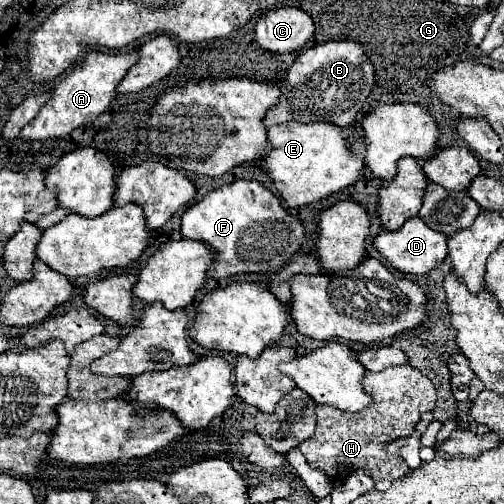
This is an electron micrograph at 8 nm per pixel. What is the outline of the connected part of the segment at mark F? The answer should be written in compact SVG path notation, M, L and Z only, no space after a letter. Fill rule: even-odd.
M238 179L208 193L182 215L182 235L210 245L216 251L216 261L210 267L210 277L224 279L236 273L266 273L282 267L304 245L300 239L300 219L290 215L280 199L262 183Z

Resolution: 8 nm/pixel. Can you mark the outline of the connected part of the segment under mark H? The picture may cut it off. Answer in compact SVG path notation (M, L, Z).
M390 367L380 373L368 371L364 377L364 389L374 401L358 413L318 405L316 433L300 445L300 451L310 467L326 471L334 481L358 469L368 469L374 477L376 489L388 489L392 481L404 477L410 469L402 457L384 453L382 445L414 433L420 415L424 411L434 411L436 407L436 389L434 383L414 367Z

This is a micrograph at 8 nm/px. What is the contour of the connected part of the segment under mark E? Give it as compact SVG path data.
M298 123L270 127L268 137L272 151L262 159L264 171L274 181L278 193L288 203L288 207L310 205L326 199L332 193L356 183L364 175L366 145L362 141L360 129L354 125L338 127L332 123Z

